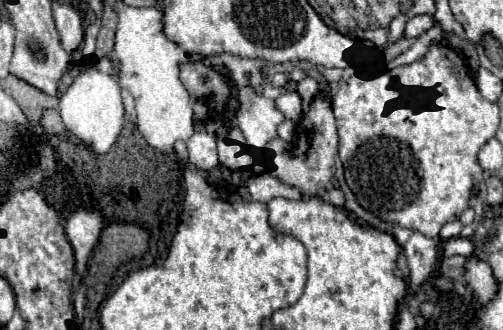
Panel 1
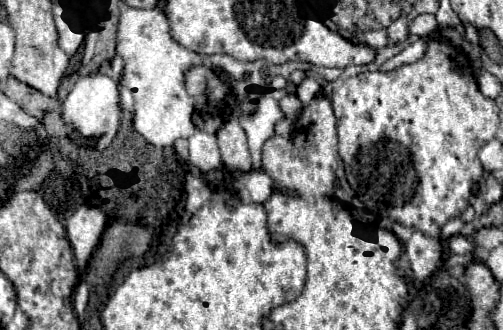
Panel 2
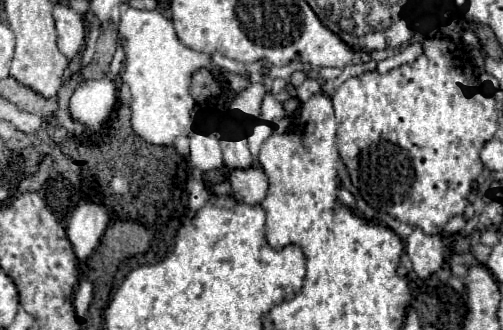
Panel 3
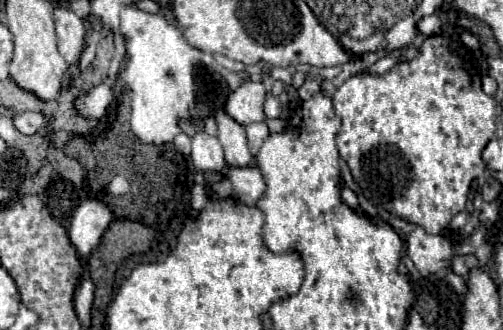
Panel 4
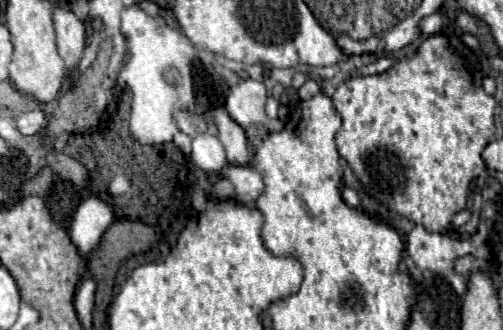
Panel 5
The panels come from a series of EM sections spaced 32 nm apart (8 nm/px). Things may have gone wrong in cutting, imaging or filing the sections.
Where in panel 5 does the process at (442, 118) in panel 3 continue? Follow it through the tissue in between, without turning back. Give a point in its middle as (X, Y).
(416, 135)

